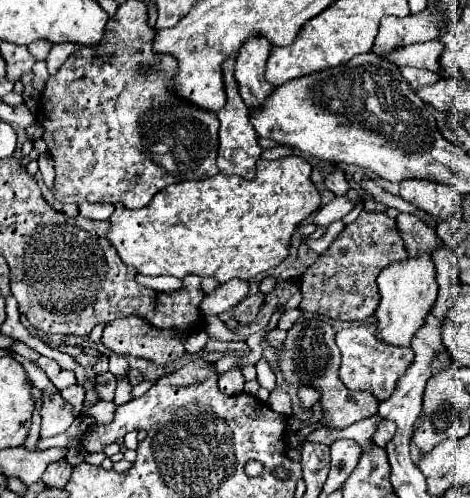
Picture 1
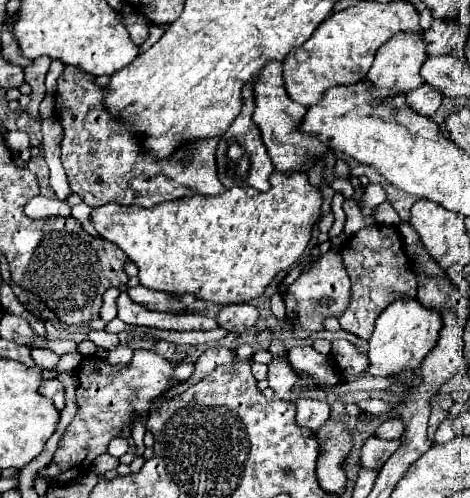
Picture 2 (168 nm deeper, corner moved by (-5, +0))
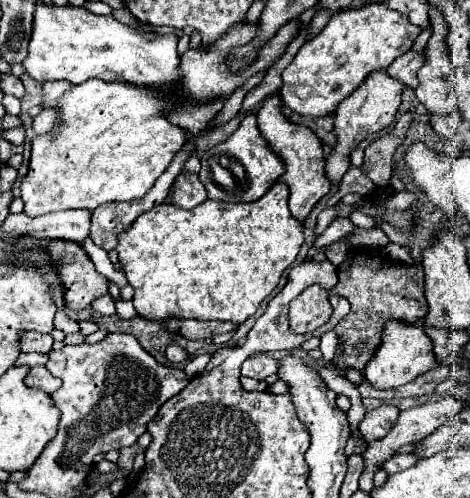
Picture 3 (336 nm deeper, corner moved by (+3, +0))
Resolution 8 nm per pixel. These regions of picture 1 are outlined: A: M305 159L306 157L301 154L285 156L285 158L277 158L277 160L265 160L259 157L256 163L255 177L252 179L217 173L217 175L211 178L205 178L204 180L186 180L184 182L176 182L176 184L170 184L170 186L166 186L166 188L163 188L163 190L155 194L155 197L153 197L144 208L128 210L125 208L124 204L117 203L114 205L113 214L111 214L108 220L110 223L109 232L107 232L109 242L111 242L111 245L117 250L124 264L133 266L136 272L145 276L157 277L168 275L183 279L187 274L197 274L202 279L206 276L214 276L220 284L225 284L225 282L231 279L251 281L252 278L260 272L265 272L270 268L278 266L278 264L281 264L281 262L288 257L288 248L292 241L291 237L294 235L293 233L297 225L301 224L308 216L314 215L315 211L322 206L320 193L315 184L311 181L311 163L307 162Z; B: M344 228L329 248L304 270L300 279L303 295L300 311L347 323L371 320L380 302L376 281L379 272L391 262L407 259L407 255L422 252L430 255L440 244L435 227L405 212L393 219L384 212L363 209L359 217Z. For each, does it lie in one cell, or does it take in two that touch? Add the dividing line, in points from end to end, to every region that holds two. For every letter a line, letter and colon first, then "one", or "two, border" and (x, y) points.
A: one
B: two, border (396, 219), (396, 228), (400, 233), (400, 238), (408, 254)

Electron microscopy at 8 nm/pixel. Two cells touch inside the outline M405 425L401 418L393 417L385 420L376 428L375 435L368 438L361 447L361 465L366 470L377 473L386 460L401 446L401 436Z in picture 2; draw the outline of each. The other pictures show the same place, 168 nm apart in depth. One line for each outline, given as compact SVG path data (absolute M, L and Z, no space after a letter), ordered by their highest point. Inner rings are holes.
M393 417L385 420L376 428L376 438L384 440L401 439L401 436L405 432L405 425L401 418Z
M373 435L363 443L359 462L364 469L379 473L382 465L398 450L399 446L401 446L401 439L384 440Z

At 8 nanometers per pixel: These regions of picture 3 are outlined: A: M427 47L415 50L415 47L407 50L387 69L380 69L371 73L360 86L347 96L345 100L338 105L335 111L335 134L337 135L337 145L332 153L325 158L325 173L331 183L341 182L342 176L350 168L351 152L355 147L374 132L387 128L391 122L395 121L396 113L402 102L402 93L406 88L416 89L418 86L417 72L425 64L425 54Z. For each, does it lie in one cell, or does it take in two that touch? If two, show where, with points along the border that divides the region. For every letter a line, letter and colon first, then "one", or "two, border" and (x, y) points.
A: two, border (387, 69), (393, 77), (400, 80), (407, 87)

